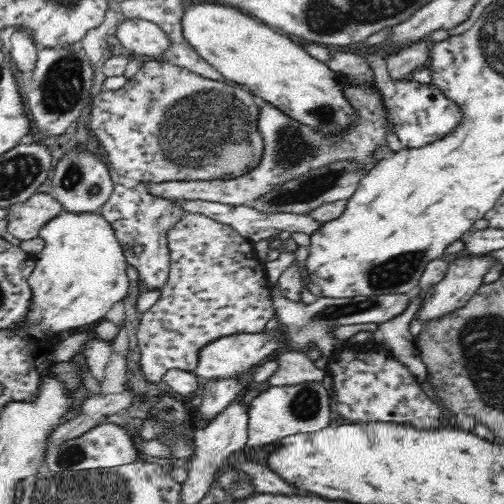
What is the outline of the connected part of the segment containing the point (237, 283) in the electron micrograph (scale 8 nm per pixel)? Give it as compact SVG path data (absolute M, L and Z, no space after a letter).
M185 214L166 234L168 239L168 256L170 260L170 273L168 281L164 287L162 287L162 295L160 299L148 309L145 313L141 314L142 320L140 320L140 326L138 326L138 346L140 348L141 357L139 360L139 368L142 370L144 376L144 382L152 382L157 384L163 380L164 374L170 369L180 369L186 372L193 372L198 366L198 354L203 350L204 346L219 340L231 336L232 334L257 334L263 333L267 322L273 318L273 300L271 299L272 286L267 278L264 263L257 261L256 253L253 247L253 242L240 236L237 230L234 230L231 226L222 224L221 222L210 219L200 214Z

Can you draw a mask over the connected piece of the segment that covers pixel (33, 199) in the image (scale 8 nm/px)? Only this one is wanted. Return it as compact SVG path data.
M34 193L28 200L13 204L7 208L7 231L18 240L30 240L38 237L39 230L52 218L64 211L64 205L54 199L51 193Z

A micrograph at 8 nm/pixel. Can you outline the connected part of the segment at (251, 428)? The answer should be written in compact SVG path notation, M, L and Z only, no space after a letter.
M302 382L294 386L270 386L267 390L248 403L248 440L239 455L254 458L256 454L272 452L276 442L292 436L292 434L315 433L324 430L330 424L330 399L331 395L323 382Z

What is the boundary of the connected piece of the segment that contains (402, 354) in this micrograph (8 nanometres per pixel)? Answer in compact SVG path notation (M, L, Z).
M418 290L412 293L415 295L408 308L388 323L379 323L373 339L390 349L390 353L396 356L396 360L404 363L412 371L416 381L425 386L428 383L427 368L420 358L416 338L409 330L409 325L420 308Z

